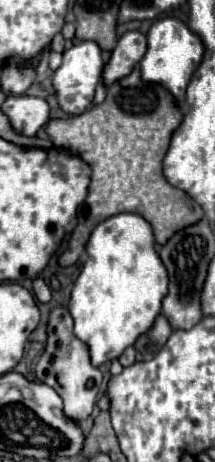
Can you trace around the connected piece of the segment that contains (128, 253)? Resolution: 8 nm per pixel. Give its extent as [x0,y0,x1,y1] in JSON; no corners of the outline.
[69,213,167,367]

